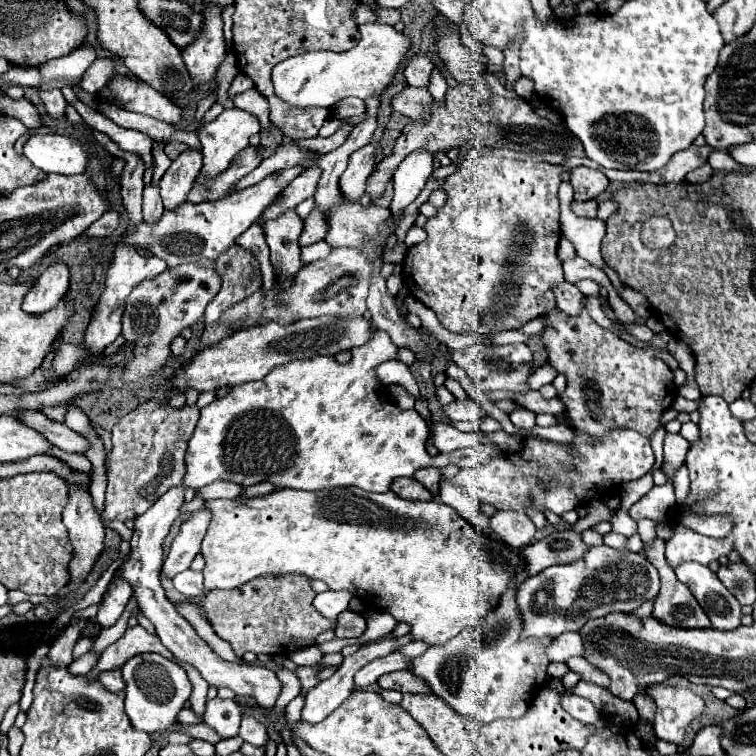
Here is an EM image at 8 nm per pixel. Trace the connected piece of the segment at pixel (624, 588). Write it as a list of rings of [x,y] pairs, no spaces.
[[[607,545],[591,547],[579,563],[547,567],[519,585],[517,605],[523,619],[521,639],[557,639],[565,631],[581,631],[589,619],[609,613],[633,613],[645,601],[655,599],[657,593],[659,575],[641,553],[617,551]]]

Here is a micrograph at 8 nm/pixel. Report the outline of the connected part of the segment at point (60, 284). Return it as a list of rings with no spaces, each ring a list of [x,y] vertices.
[[[53,259],[43,275],[37,279],[35,287],[27,293],[23,301],[23,311],[43,313],[53,309],[69,287],[69,265],[61,259]]]

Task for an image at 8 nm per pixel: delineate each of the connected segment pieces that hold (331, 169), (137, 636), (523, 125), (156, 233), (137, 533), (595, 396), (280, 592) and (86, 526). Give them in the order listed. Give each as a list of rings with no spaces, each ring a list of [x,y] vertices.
[[[373,95],[369,99],[365,99],[365,121],[355,125],[347,137],[347,141],[331,151],[331,153],[325,153],[319,157],[317,161],[317,169],[321,169],[321,179],[319,179],[319,185],[317,185],[317,191],[315,191],[315,205],[321,207],[327,215],[327,237],[325,241],[331,245],[331,247],[361,247],[365,239],[369,237],[375,237],[377,235],[377,227],[383,219],[387,219],[387,215],[391,215],[391,211],[387,207],[377,207],[377,205],[369,205],[369,207],[363,207],[361,203],[353,203],[349,199],[345,199],[345,195],[341,193],[339,189],[339,177],[343,175],[345,167],[347,167],[347,159],[353,151],[357,151],[359,147],[365,147],[375,129],[377,129],[377,113],[379,113],[379,105],[381,105],[381,97]]]
[[[135,625],[135,627],[129,627],[119,641],[115,641],[113,645],[109,645],[101,653],[97,665],[87,673],[87,679],[89,681],[97,681],[103,671],[121,669],[131,657],[135,657],[139,653],[145,653],[145,651],[161,653],[163,657],[173,659],[173,655],[159,643],[159,637],[149,635],[141,625]]]
[[[457,83],[457,87],[449,87],[443,99],[443,105],[433,101],[427,105],[429,119],[413,119],[409,121],[401,135],[397,137],[391,155],[385,155],[383,161],[377,163],[375,171],[367,179],[367,195],[375,201],[383,197],[387,185],[391,183],[391,177],[399,163],[413,151],[427,151],[431,155],[445,153],[455,147],[463,145],[485,145],[485,147],[505,147],[519,153],[527,153],[531,157],[543,155],[547,163],[559,165],[571,155],[583,155],[581,143],[571,135],[571,131],[565,129],[565,125],[553,125],[547,119],[541,119],[533,113],[531,105],[525,99],[505,99],[499,95],[491,95],[487,101],[479,101],[473,95],[471,83]]]
[[[295,165],[289,169],[275,171],[267,175],[261,183],[251,185],[243,191],[235,191],[223,199],[217,201],[203,201],[203,203],[183,203],[175,211],[165,211],[155,223],[155,227],[147,227],[147,223],[141,223],[133,233],[125,233],[123,237],[129,243],[135,245],[149,245],[151,251],[167,263],[167,267],[175,267],[181,263],[193,263],[201,259],[217,259],[221,253],[225,253],[235,239],[247,231],[263,213],[267,205],[275,201],[275,197],[297,177],[305,171],[303,165]]]
[[[175,487],[167,491],[161,499],[155,501],[151,509],[147,509],[143,515],[135,519],[135,529],[131,537],[131,561],[123,567],[121,575],[133,585],[133,595],[139,601],[139,607],[143,609],[143,615],[155,625],[157,635],[161,637],[161,643],[181,661],[193,665],[201,677],[211,685],[211,687],[229,687],[235,691],[237,697],[251,697],[257,701],[261,707],[271,707],[275,705],[279,693],[281,693],[281,681],[277,679],[275,671],[259,665],[259,663],[229,663],[223,661],[191,627],[187,619],[183,619],[173,603],[165,597],[165,591],[159,583],[159,571],[163,565],[163,549],[161,543],[169,533],[171,523],[179,517],[179,507],[183,505],[183,487]]]
[[[587,297],[581,299],[581,315],[571,317],[559,309],[545,315],[545,331],[541,341],[545,345],[549,365],[567,377],[567,389],[561,397],[567,405],[567,415],[575,431],[589,431],[591,435],[605,435],[613,429],[635,429],[641,435],[651,433],[661,425],[661,413],[671,407],[677,397],[673,371],[659,357],[667,349],[637,349],[613,331],[597,325],[587,311]]]
[[[265,575],[237,589],[215,589],[207,593],[203,609],[215,633],[231,645],[237,657],[243,657],[247,651],[257,655],[289,655],[297,649],[315,645],[317,635],[335,625],[313,607],[313,597],[315,591],[301,575],[293,575],[291,579]]]
[[[71,487],[71,499],[63,509],[63,523],[75,549],[75,563],[71,563],[71,583],[75,583],[77,589],[103,551],[105,537],[105,527],[93,507],[91,495],[85,489]]]

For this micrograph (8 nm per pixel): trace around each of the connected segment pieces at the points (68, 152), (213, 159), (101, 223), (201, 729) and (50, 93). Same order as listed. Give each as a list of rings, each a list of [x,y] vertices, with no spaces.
[[[33,133],[23,147],[25,157],[43,173],[77,175],[85,171],[87,153],[71,137],[55,133]]]
[[[225,109],[215,121],[207,123],[201,133],[199,141],[203,145],[203,169],[199,179],[211,179],[225,171],[231,163],[231,159],[245,147],[249,147],[249,137],[257,135],[261,131],[261,123],[253,113],[247,113],[243,109]]]
[[[115,210],[106,211],[95,223],[93,223],[81,237],[103,238],[116,230],[120,223],[120,216]]]
[[[173,723],[175,727],[179,727],[179,731],[187,733],[187,735],[193,735],[193,737],[199,737],[199,739],[205,739],[209,743],[217,743],[221,741],[213,731],[209,731],[209,727],[205,723],[197,723],[197,725],[185,725],[185,723]]]
[[[45,89],[45,91],[39,91],[39,97],[45,105],[45,111],[51,119],[55,121],[63,121],[65,119],[65,109],[67,109],[67,101],[61,93],[61,89]]]

